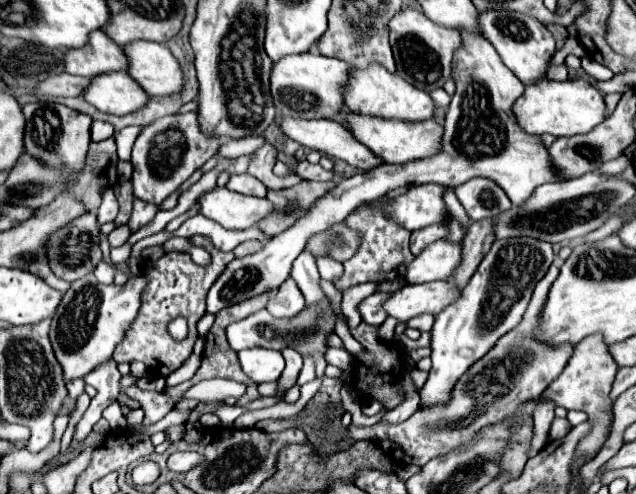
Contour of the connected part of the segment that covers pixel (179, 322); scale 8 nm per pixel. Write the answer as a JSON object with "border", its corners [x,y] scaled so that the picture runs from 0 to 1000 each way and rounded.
{"border":[[[281,640],[278,646],[270,648],[264,658],[267,678],[277,688],[286,688],[294,680],[296,660],[292,646]]]}

